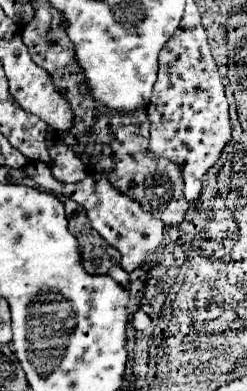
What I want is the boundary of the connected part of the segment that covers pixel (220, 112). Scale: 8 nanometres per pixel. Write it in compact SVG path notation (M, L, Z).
M200 19L180 21L174 35L160 51L158 65L158 81L148 105L152 123L148 153L182 163L186 183L184 193L186 199L194 203L200 195L202 175L218 161L220 151L230 141L228 103Z

